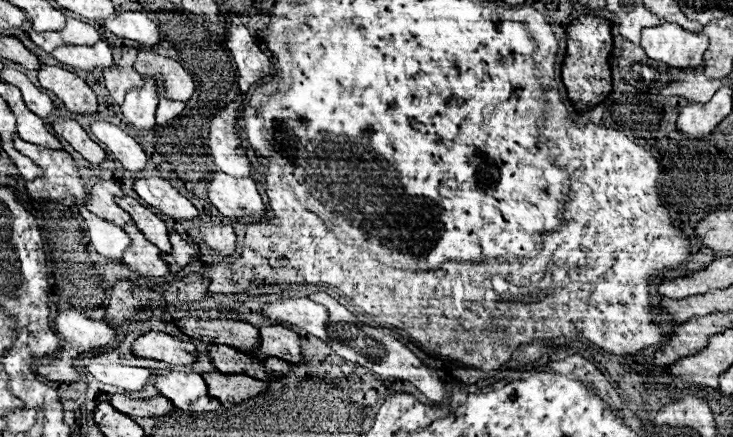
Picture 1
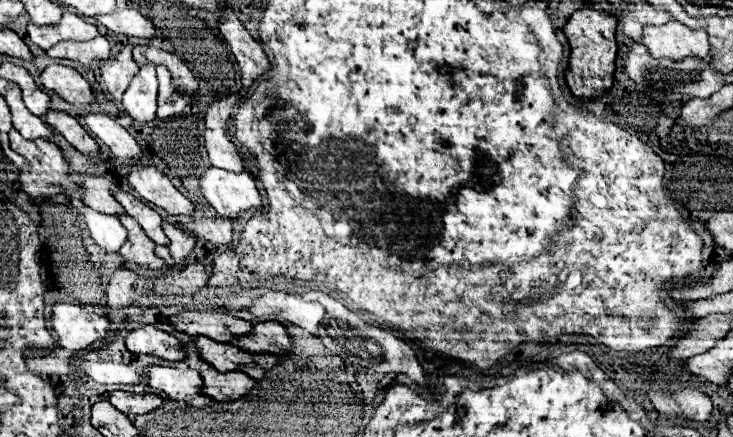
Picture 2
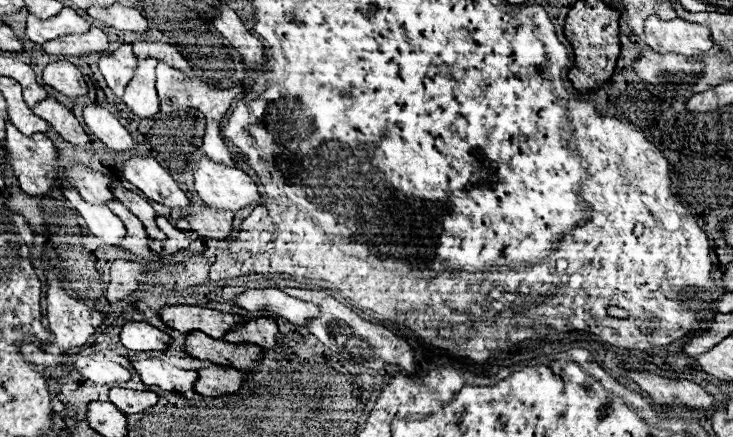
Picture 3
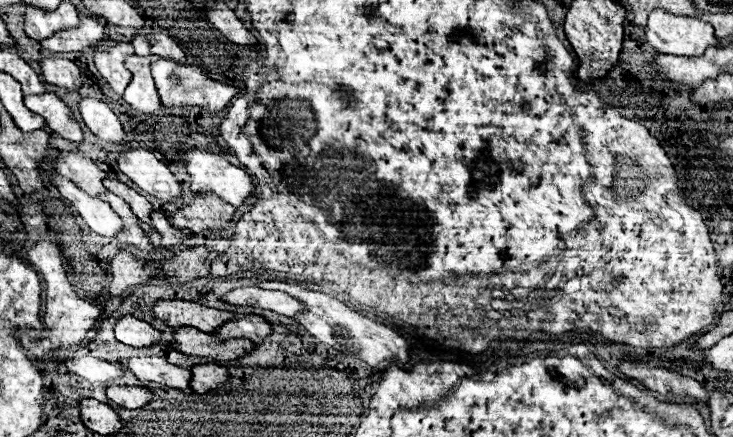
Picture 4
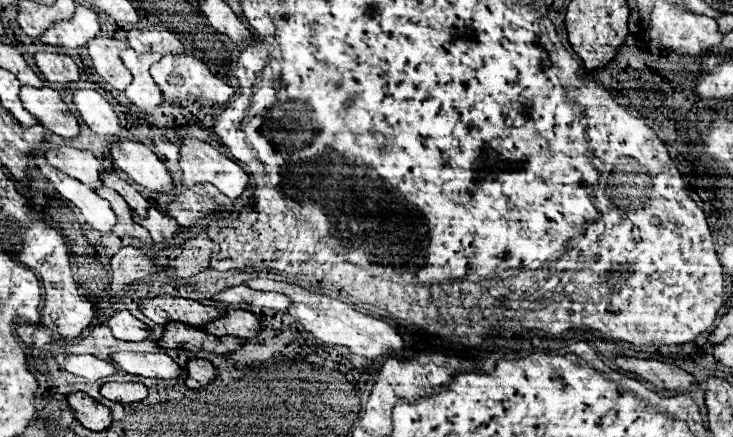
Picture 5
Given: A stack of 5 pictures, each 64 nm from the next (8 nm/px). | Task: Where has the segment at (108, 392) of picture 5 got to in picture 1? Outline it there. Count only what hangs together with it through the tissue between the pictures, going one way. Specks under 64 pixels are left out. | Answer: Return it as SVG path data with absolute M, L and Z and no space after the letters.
M114 394L110 404L118 412L124 412L128 416L164 416L174 408L172 402L168 398L164 398L164 396L132 400L132 398L126 398L124 394Z

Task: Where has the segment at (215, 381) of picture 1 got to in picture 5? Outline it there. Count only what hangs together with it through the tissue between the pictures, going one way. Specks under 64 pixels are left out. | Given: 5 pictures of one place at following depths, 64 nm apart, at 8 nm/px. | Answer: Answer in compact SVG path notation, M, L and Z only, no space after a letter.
M190 358L190 360L186 362L186 368L184 368L184 370L186 370L184 384L186 384L188 388L194 388L194 390L206 386L206 384L212 382L214 376L216 376L216 370L212 368L212 364L210 364L208 360L202 360L202 358Z

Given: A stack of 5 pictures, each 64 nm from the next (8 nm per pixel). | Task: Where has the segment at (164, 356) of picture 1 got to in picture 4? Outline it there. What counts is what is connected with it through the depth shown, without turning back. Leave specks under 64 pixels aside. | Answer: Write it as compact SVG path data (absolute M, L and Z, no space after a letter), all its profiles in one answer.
M126 314L116 322L114 334L116 334L116 340L120 340L128 346L134 346L134 348L152 346L152 344L162 342L162 334L156 328L152 328L150 324L134 318L132 314Z

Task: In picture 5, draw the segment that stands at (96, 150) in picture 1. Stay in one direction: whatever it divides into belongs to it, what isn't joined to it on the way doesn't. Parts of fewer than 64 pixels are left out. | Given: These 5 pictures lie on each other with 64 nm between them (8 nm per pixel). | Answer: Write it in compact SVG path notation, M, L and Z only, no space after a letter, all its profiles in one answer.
M20 86L20 100L24 108L40 120L40 124L62 136L62 138L76 138L80 128L76 116L68 110L66 102L60 98L60 94L52 88L32 88L32 86Z

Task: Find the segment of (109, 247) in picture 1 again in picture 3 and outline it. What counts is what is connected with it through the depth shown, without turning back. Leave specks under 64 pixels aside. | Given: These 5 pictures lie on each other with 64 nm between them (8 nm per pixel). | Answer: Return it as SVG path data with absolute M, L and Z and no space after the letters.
M62 186L62 194L74 204L74 208L86 220L86 224L94 236L102 238L110 246L120 244L120 240L126 234L124 224L106 204L90 204L78 194L78 190L74 190L70 186Z

